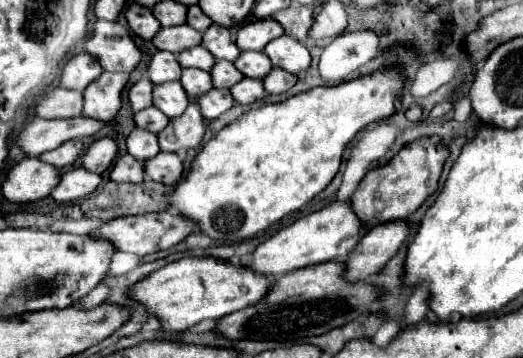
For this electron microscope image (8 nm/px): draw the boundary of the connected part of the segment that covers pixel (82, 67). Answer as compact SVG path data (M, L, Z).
M86 52L74 54L62 68L60 88L82 92L100 74L102 74L102 68L100 64L96 64L96 60L92 60L92 56L88 56Z

